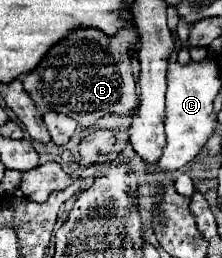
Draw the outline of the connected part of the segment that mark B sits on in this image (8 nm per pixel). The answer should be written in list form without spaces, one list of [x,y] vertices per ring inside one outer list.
[[[132,25],[122,27],[112,37],[106,37],[100,29],[92,27],[72,29],[68,37],[44,55],[34,71],[28,71],[22,77],[24,89],[40,111],[56,111],[72,117],[78,123],[78,131],[92,127],[94,121],[106,113],[134,113],[140,101],[130,67],[130,49],[136,43],[138,35]]]

